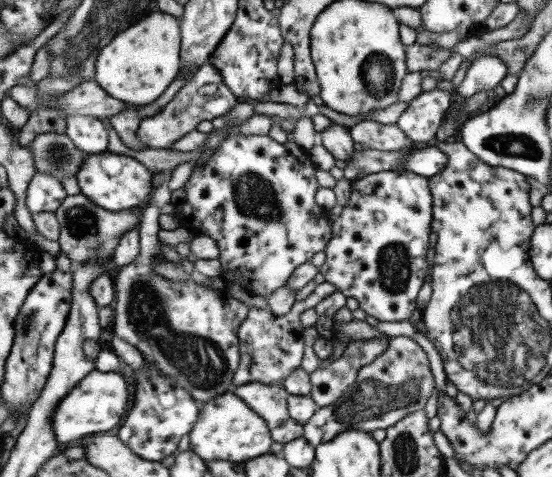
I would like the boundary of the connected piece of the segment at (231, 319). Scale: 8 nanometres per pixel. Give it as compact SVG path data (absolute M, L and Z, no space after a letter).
M147 204L141 213L138 223L140 254L132 264L120 268L114 276L117 294L114 302L115 322L108 334L117 334L139 348L147 362L153 362L164 374L173 378L203 404L230 391L232 387L233 372L239 361L236 331L246 318L249 307L227 295L225 290L209 289L194 281L175 281L158 274L154 269L154 261L163 258L162 244L158 239L158 232L162 230L158 223L160 212L156 206Z

